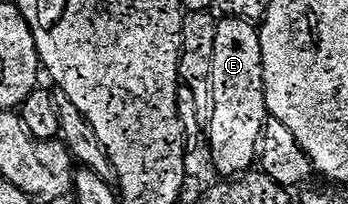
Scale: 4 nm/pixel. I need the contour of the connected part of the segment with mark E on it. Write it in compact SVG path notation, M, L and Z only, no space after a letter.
M221 17L217 19L217 24L215 25L215 37L213 38L213 48L211 49L211 69L209 70L209 105L207 108L207 114L209 114L209 159L213 162L213 167L218 171L218 176L221 177L233 177L238 173L244 173L254 166L255 163L255 141L259 137L262 125L265 124L267 118L267 112L265 110L265 90L262 89L263 85L263 69L261 68L261 46L259 45L259 37L257 36L258 28L254 26L252 22L248 19L234 19L232 17Z

